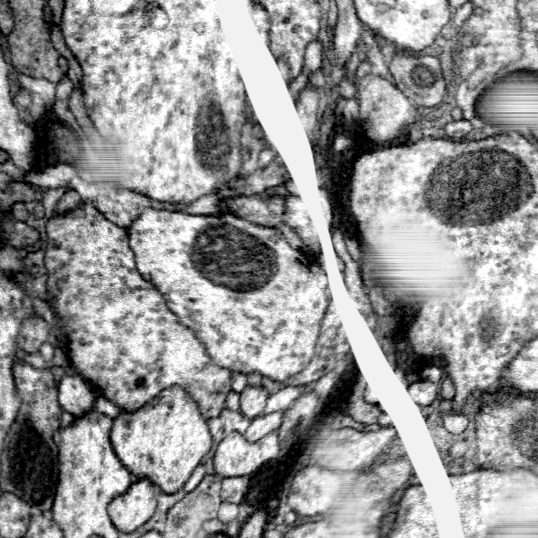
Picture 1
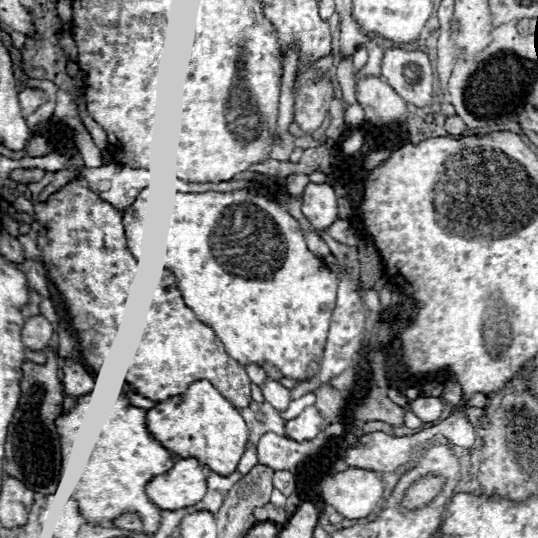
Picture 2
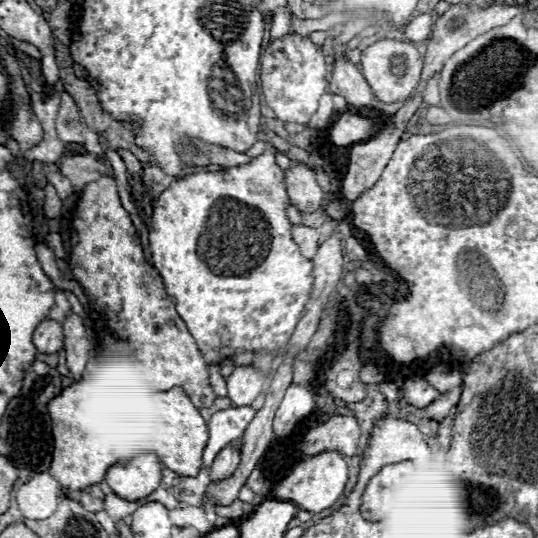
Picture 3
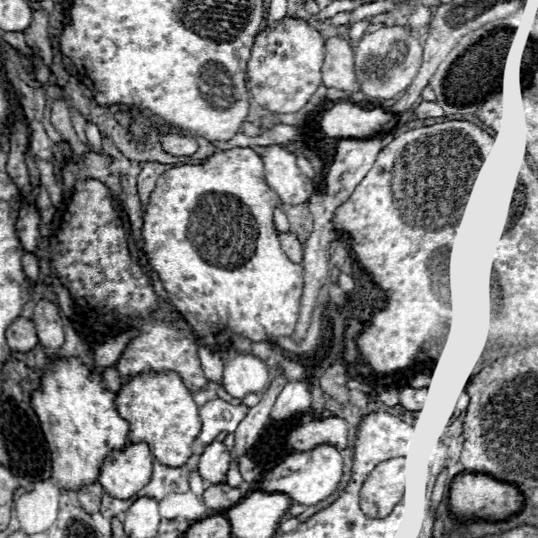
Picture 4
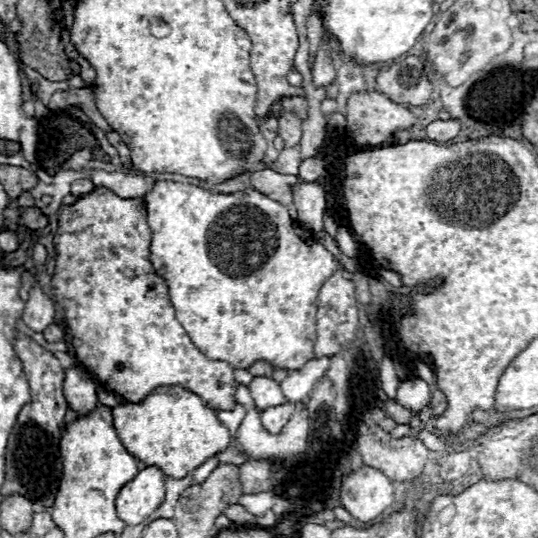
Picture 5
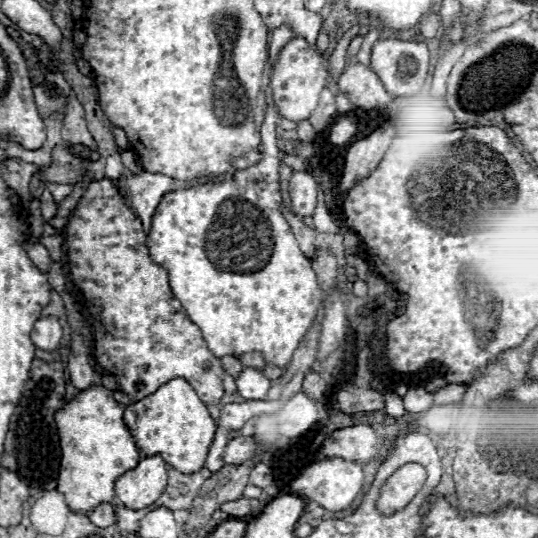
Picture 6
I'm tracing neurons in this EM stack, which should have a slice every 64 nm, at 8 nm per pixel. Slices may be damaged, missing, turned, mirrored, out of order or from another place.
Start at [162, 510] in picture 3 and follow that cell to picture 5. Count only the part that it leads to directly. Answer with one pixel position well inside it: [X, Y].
[161, 537]

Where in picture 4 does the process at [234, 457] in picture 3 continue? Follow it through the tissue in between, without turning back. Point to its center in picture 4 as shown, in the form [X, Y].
[215, 461]

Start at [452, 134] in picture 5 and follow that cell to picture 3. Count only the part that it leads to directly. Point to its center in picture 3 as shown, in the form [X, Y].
[437, 116]

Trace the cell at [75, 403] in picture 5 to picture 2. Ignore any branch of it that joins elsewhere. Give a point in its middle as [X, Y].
[78, 383]

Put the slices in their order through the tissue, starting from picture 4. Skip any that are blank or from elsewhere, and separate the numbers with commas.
4, 3, 6, 2, 1, 5

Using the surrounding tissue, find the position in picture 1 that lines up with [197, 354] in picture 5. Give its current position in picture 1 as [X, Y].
[203, 358]

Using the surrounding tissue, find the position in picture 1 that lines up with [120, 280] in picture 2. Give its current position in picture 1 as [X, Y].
[126, 293]

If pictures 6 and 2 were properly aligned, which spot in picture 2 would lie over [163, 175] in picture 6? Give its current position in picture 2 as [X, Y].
[141, 171]

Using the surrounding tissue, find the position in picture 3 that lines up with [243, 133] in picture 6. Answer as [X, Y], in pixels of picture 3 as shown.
[239, 132]

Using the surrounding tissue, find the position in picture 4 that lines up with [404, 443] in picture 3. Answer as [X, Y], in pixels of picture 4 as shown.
[401, 441]

